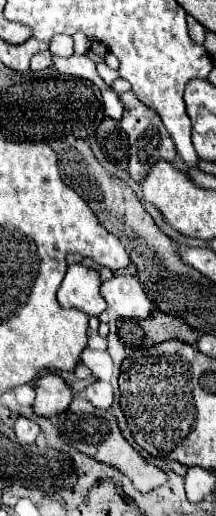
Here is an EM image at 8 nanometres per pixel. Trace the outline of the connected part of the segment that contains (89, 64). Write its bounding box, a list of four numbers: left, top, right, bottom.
[57,56,105,86]

